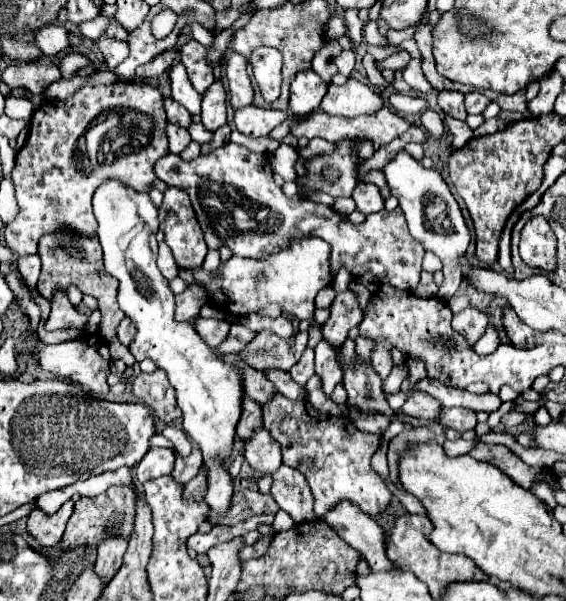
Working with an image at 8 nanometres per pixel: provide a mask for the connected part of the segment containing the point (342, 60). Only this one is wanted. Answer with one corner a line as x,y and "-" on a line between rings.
348,50
348,52
342,52
342,54
334,60
334,64
338,66
338,72
340,72
340,74
344,74
346,78
350,78
350,72
354,70
354,60
356,60
356,54
354,54
352,50

